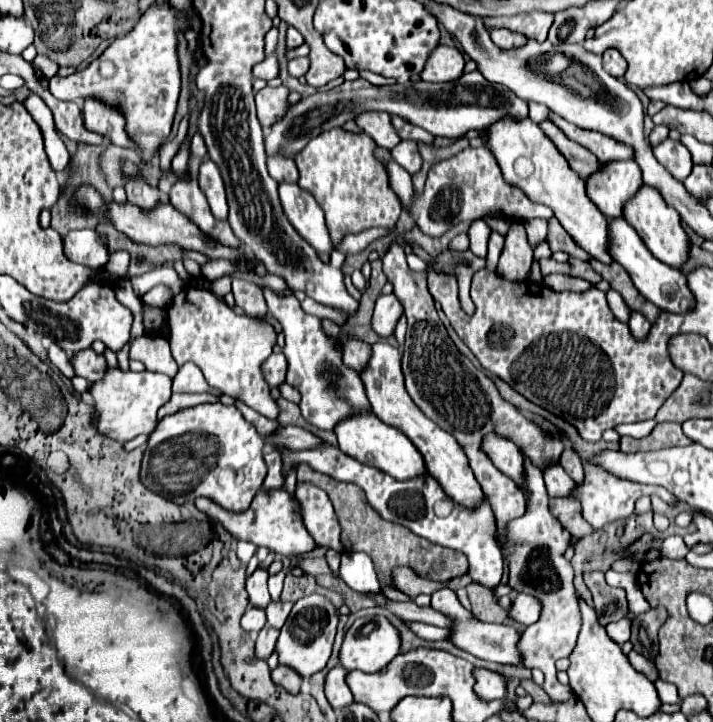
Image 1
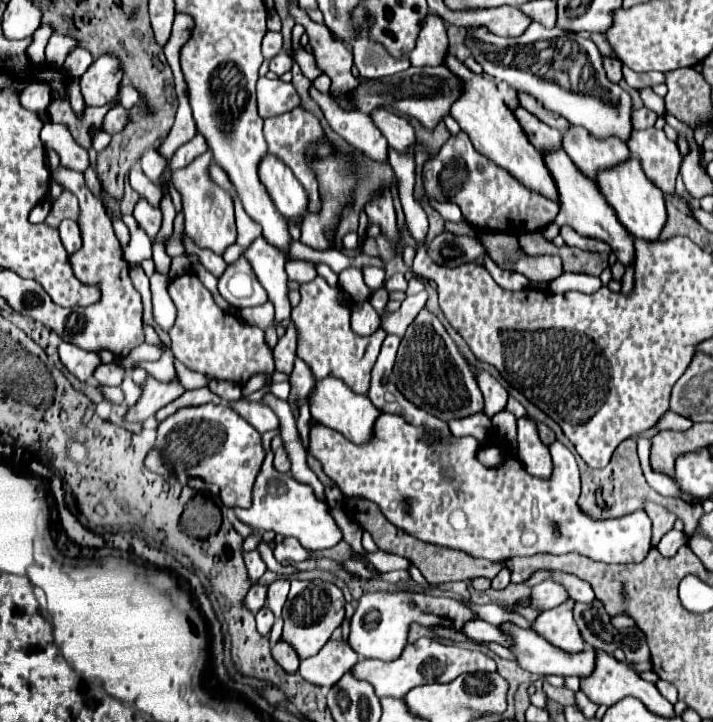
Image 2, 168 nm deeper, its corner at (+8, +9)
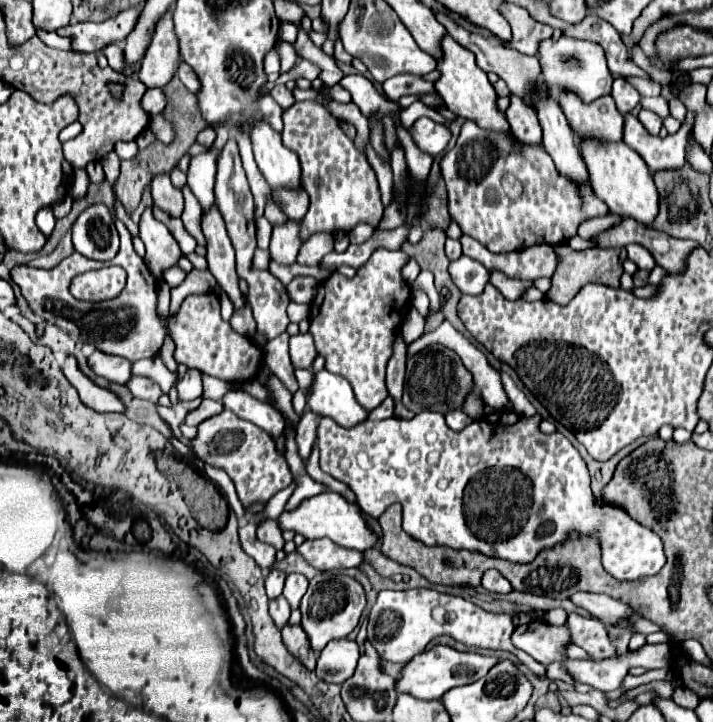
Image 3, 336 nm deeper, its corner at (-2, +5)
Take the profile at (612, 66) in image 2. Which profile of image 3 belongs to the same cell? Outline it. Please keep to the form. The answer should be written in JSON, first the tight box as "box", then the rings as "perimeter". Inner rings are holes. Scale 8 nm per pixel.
{"box":[611,78,641,114],"perimeter":[[[617,78],[617,80],[613,82],[611,96],[613,96],[613,100],[615,100],[615,104],[617,104],[617,108],[619,108],[621,114],[631,112],[631,110],[639,104],[639,100],[641,100],[639,92],[637,92],[629,82],[625,82],[625,80],[621,80],[621,78]]]}

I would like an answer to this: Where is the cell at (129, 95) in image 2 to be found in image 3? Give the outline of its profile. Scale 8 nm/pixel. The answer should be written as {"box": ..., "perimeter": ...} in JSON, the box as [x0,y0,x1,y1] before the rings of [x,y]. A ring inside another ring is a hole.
{"box":[141,88,166,116],"perimeter":[[[148,88],[141,101],[142,108],[145,108],[151,116],[161,114],[166,106],[166,97],[161,88]]]}

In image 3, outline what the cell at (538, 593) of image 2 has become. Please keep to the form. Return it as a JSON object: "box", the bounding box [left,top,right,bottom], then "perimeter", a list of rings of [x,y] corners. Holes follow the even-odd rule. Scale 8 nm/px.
{"box":[571,592,635,626],"perimeter":[[[579,592],[571,596],[571,602],[583,610],[587,610],[591,616],[599,618],[603,624],[617,626],[621,620],[631,620],[635,618],[635,610],[611,596],[605,594],[589,594],[589,592]]]}

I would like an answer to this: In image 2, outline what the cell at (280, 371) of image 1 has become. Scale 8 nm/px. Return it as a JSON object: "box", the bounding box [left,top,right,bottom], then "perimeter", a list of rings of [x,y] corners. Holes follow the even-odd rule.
{"box":[273,326,297,374],"perimeter":[[[287,326],[287,332],[279,338],[277,346],[273,348],[275,358],[275,370],[291,374],[293,360],[295,360],[295,348],[297,348],[297,334],[293,326]]]}

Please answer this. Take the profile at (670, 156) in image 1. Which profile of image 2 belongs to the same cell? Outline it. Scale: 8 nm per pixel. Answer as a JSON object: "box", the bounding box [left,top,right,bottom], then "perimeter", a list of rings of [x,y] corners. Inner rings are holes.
{"box":[629,130,683,194],"perimeter":[[[633,130],[633,138],[629,138],[631,154],[639,156],[645,174],[655,182],[665,194],[673,194],[675,180],[679,176],[679,168],[683,156],[675,142],[671,142],[663,130]]]}

